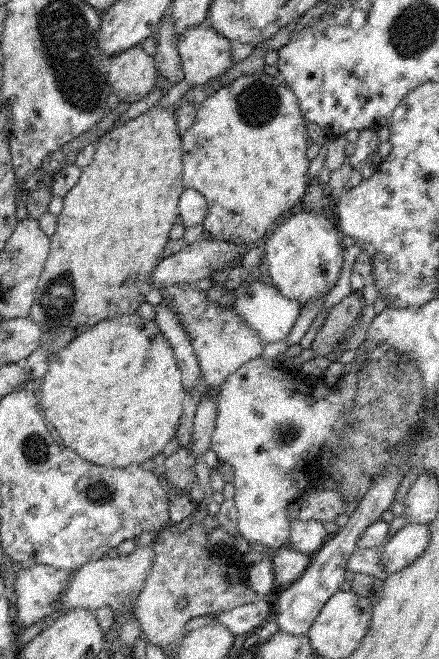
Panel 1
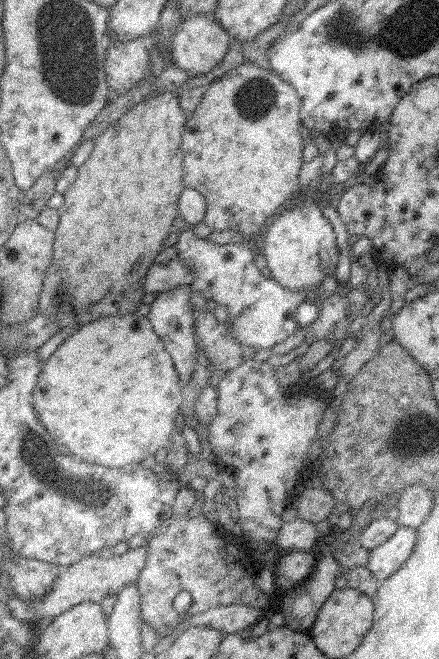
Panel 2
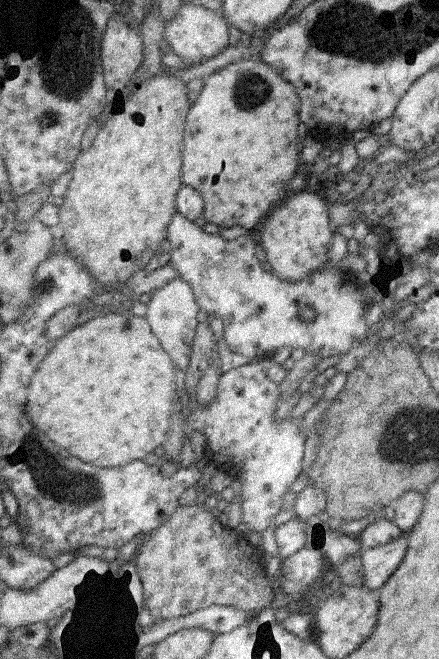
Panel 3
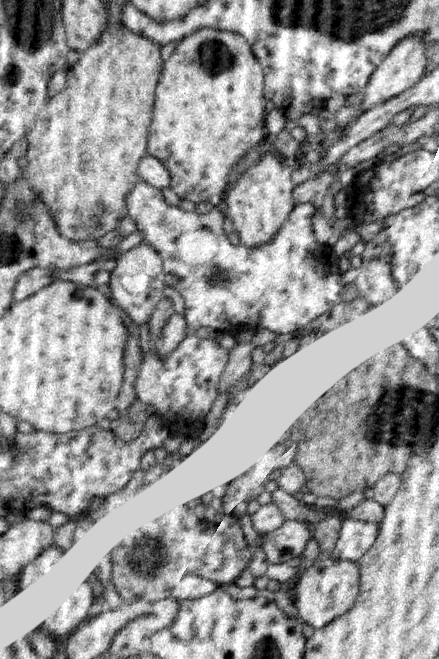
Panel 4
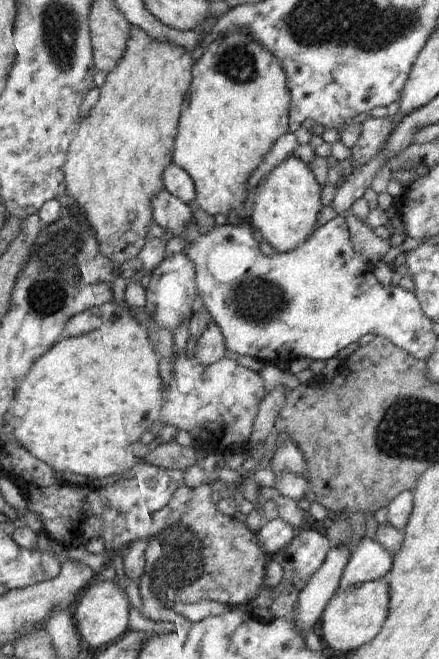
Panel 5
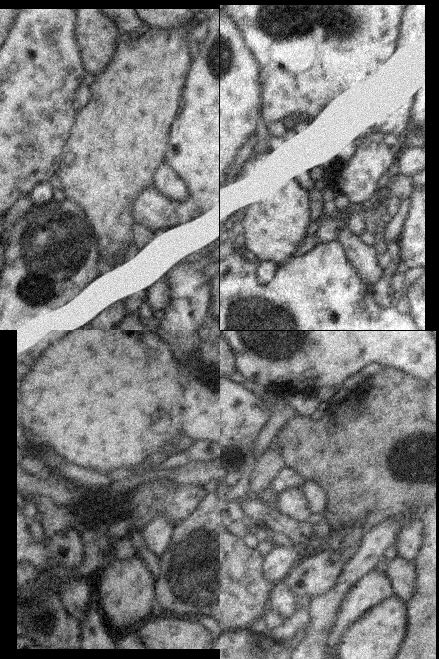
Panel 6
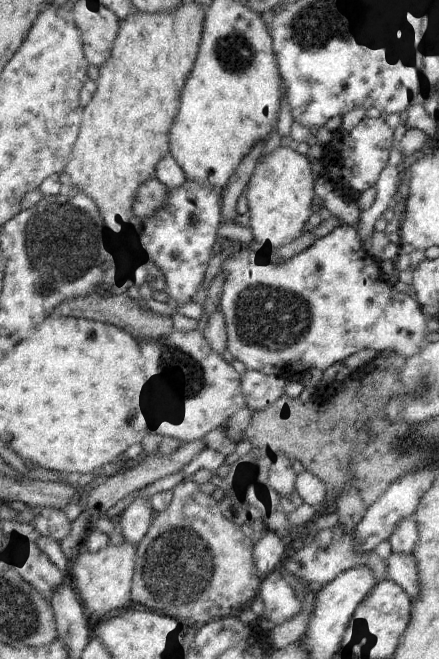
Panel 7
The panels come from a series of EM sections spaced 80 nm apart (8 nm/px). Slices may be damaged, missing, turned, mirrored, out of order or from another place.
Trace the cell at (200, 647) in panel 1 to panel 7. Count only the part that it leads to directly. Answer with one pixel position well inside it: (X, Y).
(138, 641)

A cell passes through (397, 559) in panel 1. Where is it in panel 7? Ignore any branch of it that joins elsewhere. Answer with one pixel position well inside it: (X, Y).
(335, 604)

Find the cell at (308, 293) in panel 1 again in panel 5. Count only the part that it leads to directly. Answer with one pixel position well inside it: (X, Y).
(286, 212)

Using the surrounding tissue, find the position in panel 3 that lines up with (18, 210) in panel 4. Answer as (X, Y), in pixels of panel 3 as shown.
(57, 248)

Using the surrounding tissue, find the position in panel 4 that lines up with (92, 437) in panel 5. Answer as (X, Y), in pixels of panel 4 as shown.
(48, 393)

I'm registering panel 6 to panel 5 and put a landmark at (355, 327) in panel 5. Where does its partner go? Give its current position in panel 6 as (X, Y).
(365, 352)

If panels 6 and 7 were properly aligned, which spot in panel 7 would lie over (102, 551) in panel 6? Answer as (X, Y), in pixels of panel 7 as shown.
(78, 551)

